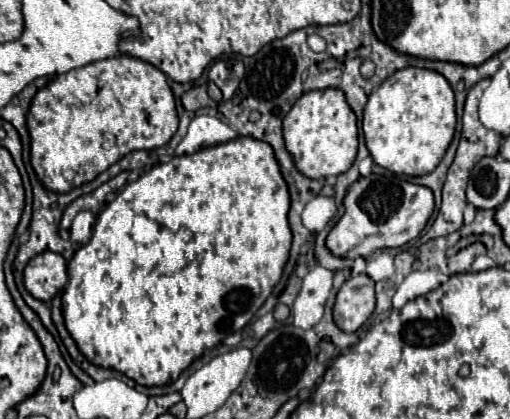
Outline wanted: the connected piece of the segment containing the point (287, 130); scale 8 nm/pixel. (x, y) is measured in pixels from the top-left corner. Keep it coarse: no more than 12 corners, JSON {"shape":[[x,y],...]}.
{"shape":[[339,89],[303,93],[283,119],[309,179],[345,173],[357,117]]}

